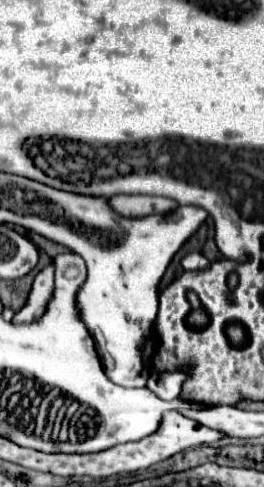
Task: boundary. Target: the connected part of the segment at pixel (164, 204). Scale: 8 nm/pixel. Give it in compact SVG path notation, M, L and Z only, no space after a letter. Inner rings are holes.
M119 194L107 200L107 204L119 212L125 218L143 218L151 214L167 214L169 210L175 210L179 204L169 198L159 196L127 196Z

